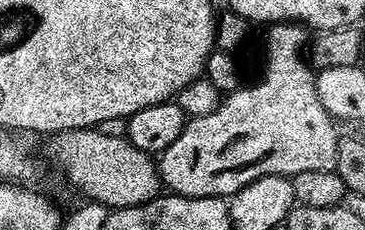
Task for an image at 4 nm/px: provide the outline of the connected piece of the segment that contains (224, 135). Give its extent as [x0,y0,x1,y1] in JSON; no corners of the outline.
[160,21,340,199]

